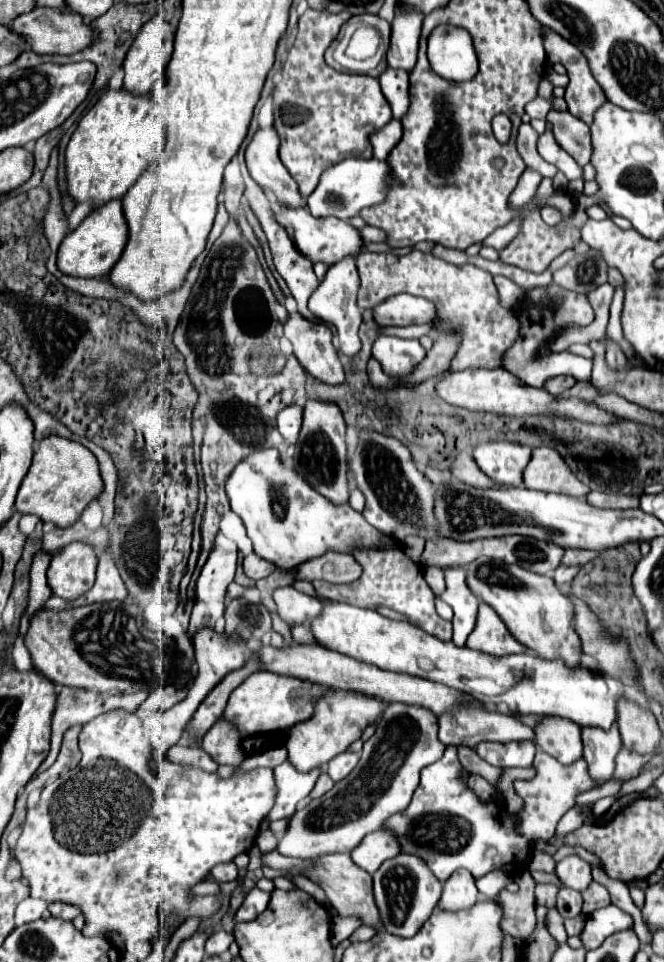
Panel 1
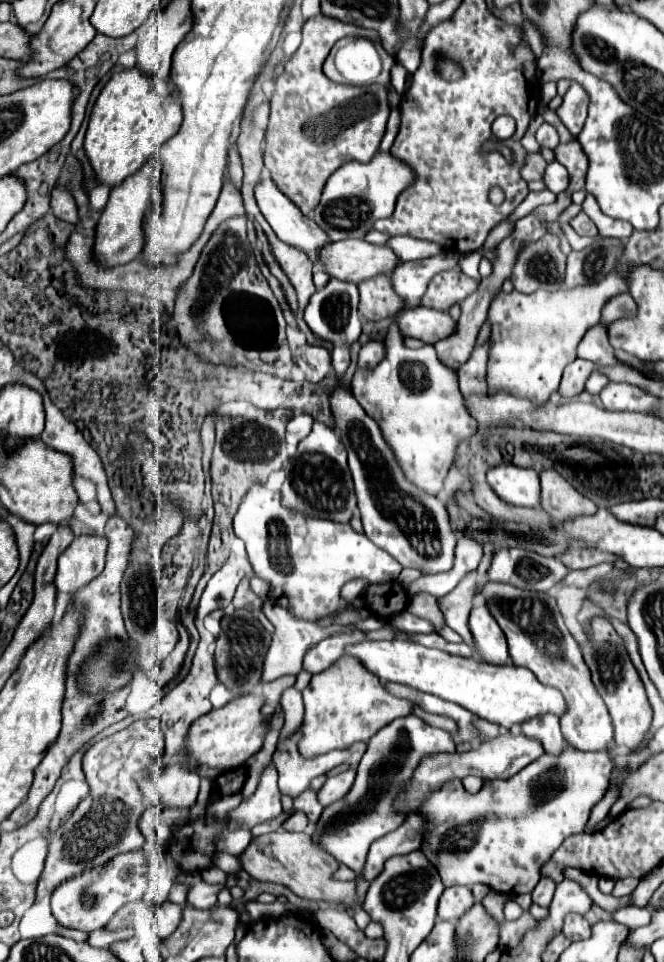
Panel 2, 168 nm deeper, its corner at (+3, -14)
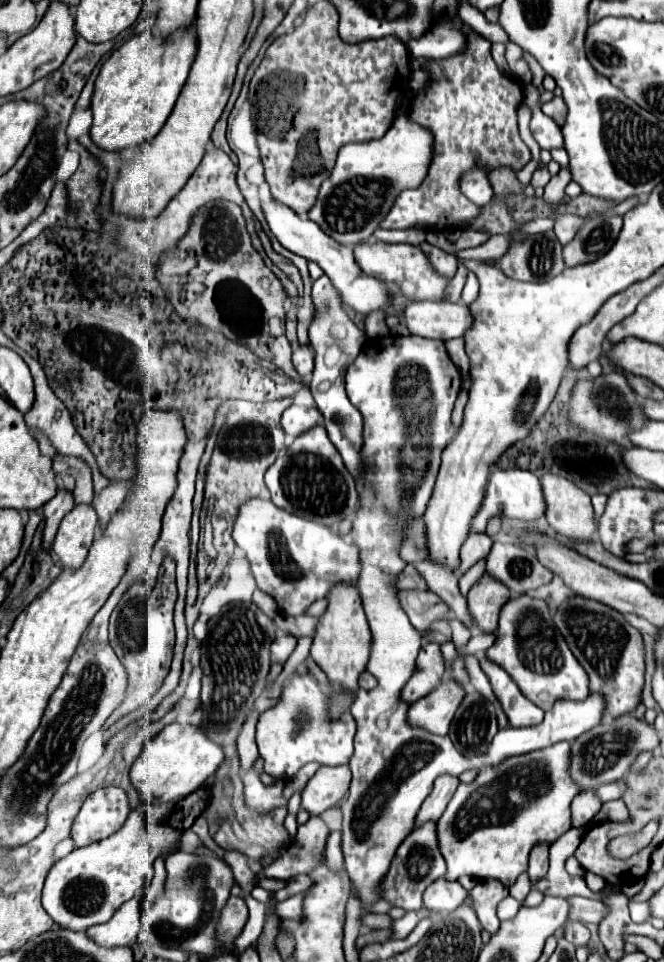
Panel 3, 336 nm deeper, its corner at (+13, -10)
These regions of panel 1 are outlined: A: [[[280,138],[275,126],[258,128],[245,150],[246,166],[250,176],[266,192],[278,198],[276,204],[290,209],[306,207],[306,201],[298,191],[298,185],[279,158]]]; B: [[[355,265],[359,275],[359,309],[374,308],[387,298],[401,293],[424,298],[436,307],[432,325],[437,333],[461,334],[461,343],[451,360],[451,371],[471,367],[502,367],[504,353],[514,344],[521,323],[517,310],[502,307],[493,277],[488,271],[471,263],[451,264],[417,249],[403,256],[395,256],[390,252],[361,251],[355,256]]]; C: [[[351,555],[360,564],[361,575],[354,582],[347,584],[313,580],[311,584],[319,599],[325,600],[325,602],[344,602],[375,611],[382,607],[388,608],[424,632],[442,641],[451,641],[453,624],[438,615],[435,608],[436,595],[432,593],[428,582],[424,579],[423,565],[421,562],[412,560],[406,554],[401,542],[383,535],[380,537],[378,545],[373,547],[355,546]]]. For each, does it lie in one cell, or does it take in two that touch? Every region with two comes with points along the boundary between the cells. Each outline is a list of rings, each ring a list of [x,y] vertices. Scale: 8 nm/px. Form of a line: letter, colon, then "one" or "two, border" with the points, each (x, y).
A: one
B: one
C: one

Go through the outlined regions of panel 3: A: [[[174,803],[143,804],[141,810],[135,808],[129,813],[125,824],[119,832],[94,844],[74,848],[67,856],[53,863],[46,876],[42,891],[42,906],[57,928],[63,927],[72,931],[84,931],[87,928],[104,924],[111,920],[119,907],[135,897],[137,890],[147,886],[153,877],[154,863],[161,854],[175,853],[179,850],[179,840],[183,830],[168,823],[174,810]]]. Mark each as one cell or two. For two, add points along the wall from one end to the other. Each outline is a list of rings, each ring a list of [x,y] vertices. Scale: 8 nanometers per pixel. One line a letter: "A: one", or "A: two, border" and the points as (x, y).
A: one

